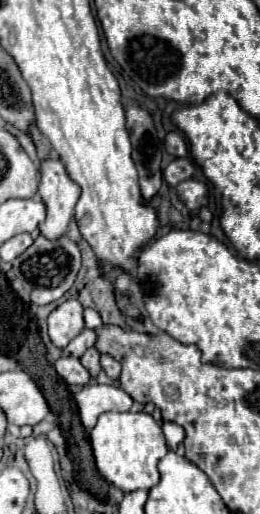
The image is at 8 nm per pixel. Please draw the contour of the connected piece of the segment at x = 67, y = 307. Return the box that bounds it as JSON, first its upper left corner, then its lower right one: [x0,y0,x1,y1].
[47,298,85,348]

